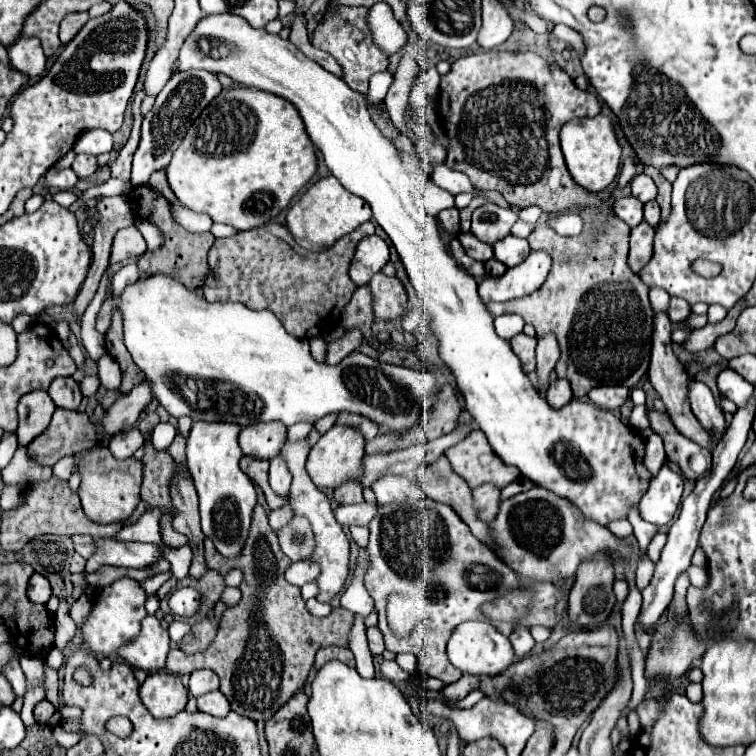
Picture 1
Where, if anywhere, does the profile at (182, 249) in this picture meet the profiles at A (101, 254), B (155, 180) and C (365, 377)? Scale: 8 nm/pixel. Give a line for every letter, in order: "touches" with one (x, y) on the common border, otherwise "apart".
A: touches (131, 205)
B: touches (159, 193)
C: touches (173, 279)

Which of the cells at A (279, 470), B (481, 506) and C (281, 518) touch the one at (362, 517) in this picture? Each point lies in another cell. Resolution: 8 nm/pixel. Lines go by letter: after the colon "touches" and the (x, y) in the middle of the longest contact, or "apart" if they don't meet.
A: apart
B: apart
C: apart

